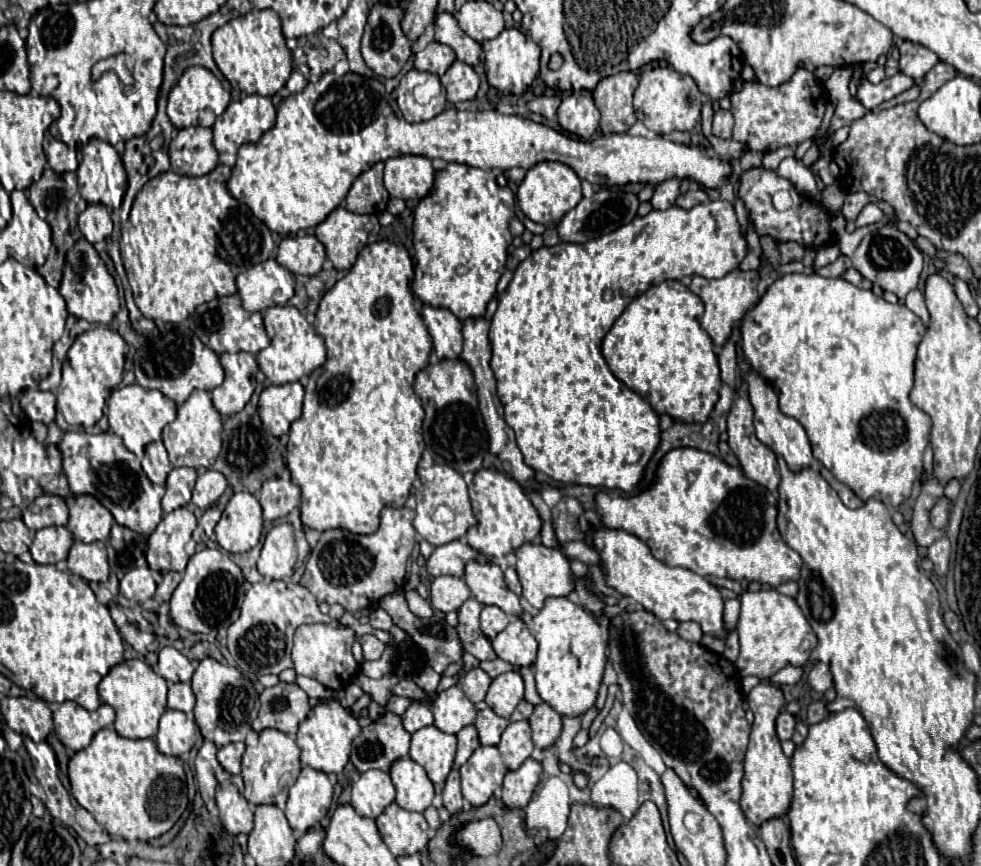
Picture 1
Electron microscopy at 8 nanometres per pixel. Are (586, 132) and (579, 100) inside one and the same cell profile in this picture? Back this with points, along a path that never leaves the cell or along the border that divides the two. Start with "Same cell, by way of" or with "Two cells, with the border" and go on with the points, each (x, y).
Same cell, by way of (590, 112)

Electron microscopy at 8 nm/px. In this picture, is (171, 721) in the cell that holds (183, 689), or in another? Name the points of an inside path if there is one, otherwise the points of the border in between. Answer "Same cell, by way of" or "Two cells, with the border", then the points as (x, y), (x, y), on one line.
Two cells, with the border (168, 709), (179, 710), (180, 712), (184, 712), (184, 714), (192, 716)

